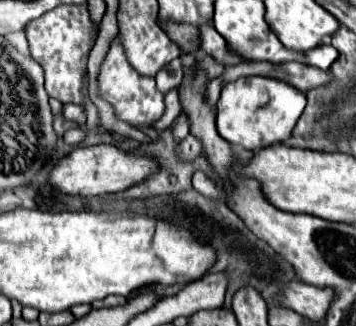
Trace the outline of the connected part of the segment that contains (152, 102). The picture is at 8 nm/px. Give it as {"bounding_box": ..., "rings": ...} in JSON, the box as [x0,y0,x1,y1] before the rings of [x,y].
{"bounding_box":[97,37,165,127],"rings":[[[119,37],[111,41],[109,51],[101,63],[101,69],[97,75],[97,93],[103,101],[107,101],[113,107],[115,117],[129,123],[131,127],[153,127],[153,123],[159,121],[165,111],[163,93],[155,89],[155,79],[143,77],[135,73],[135,69],[131,69]]]}

